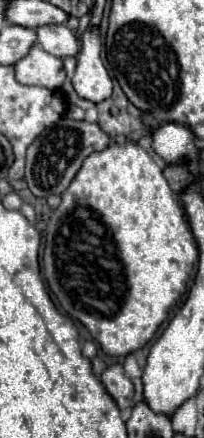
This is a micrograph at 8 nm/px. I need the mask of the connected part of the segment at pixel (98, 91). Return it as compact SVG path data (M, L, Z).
M88 28L82 38L82 48L78 54L78 66L72 76L72 86L76 94L94 104L112 96L112 80L100 60L100 32L98 28Z

